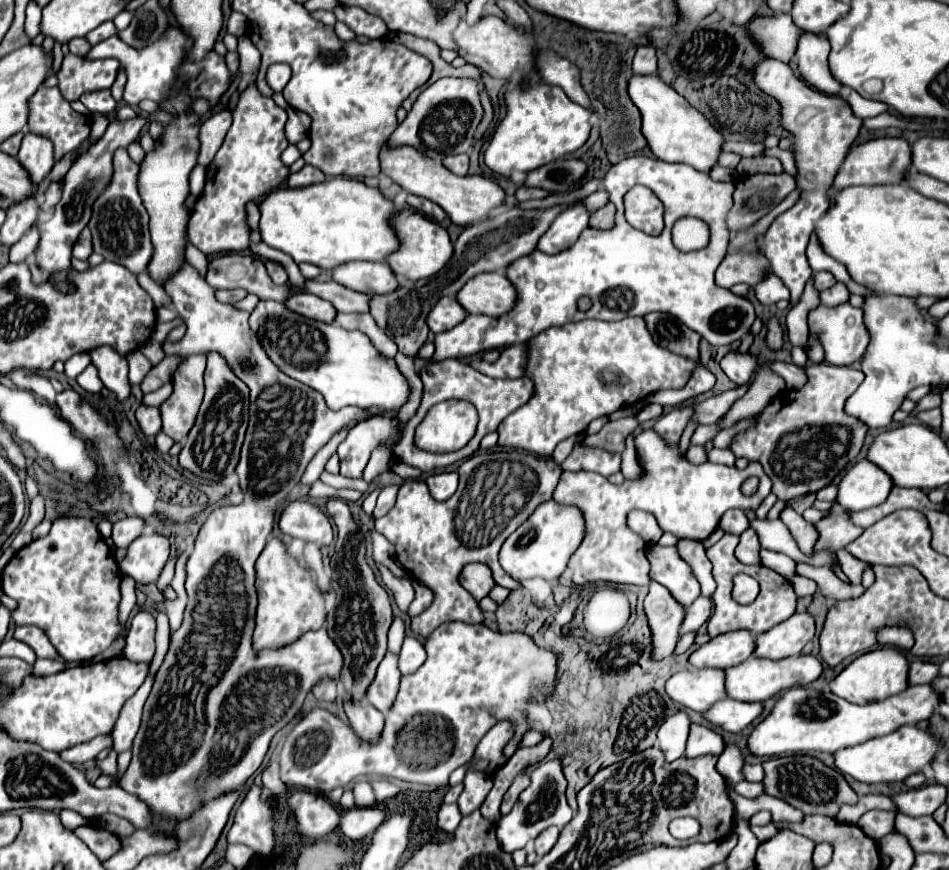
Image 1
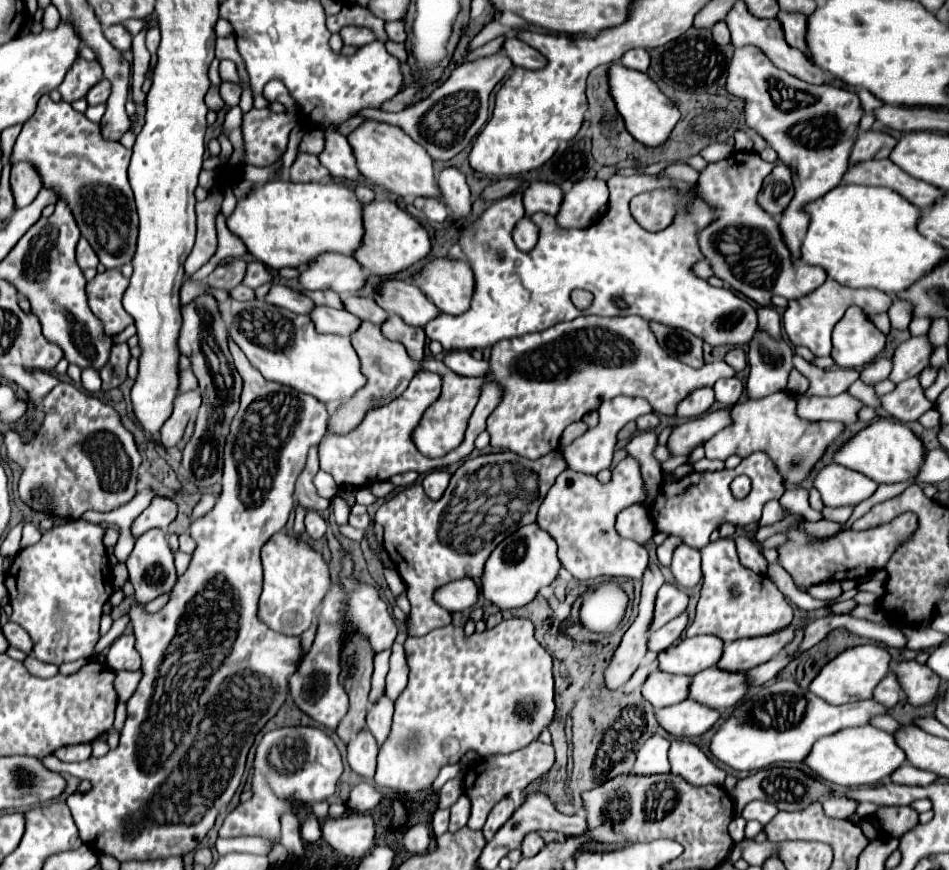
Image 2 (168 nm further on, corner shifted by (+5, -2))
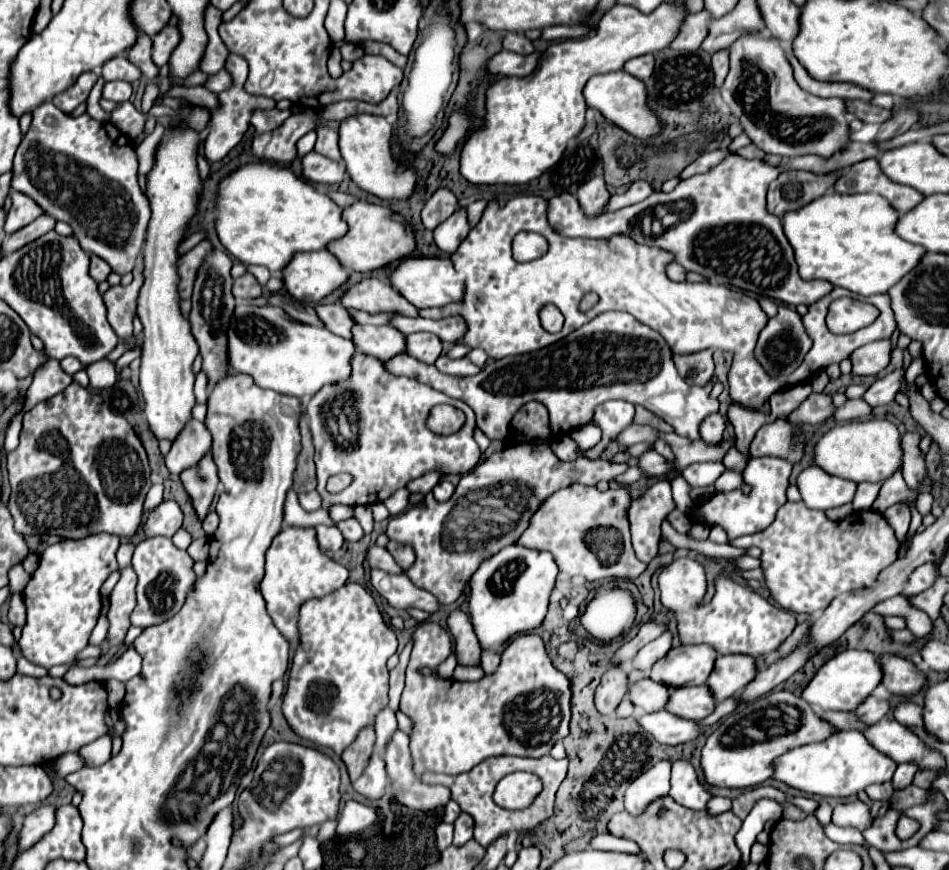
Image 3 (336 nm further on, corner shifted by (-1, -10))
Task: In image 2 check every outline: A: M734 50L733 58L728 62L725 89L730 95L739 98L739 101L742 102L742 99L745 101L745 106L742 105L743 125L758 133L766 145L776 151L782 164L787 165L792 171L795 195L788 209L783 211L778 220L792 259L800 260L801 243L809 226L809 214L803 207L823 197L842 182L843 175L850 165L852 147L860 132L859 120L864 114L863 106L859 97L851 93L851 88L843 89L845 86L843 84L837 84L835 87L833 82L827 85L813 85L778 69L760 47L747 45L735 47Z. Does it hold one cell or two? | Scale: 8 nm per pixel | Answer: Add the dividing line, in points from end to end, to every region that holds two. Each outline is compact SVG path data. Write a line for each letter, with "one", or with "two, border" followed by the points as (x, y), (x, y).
A: one

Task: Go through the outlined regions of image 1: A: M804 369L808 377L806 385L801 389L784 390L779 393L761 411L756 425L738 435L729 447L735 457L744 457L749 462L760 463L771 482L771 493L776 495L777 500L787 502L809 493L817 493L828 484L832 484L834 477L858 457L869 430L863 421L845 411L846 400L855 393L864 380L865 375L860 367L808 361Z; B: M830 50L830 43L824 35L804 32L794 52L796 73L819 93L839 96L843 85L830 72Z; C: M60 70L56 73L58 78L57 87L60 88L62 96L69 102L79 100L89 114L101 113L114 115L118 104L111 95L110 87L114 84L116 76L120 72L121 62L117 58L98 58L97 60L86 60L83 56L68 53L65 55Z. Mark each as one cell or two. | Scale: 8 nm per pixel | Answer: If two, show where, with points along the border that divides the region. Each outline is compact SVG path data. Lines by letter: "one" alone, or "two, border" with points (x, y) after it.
A: one
B: one
C: two, border (109, 90), (105, 88), (85, 92), (79, 99)

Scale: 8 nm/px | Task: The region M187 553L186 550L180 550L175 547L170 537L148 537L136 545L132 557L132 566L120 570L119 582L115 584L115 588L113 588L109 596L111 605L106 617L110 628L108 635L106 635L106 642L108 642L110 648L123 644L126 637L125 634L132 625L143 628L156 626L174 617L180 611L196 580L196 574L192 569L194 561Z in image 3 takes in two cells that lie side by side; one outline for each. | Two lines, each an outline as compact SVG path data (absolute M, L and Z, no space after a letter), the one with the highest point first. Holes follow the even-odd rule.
M148 537L136 545L132 557L132 566L138 576L137 604L130 616L133 626L156 626L180 611L196 580L192 569L194 561L187 553L175 547L170 537Z
M133 566L120 570L119 582L115 584L115 588L110 593L111 605L106 613L110 624L106 642L110 648L122 645L127 630L132 626L130 616L137 604L137 583L138 576Z

